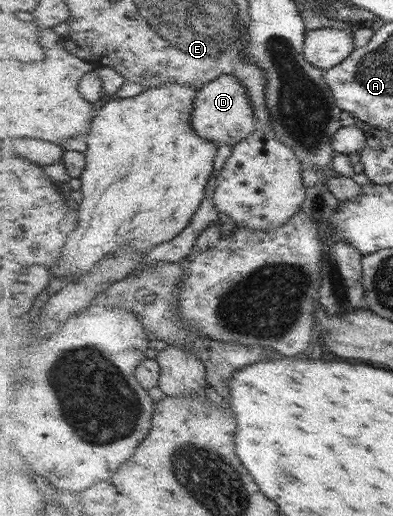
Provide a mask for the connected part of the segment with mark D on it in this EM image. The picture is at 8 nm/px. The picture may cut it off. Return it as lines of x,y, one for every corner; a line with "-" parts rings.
225,75
200,89
193,114
199,136
213,140
219,147
235,147
259,128
259,119
248,87
239,76

